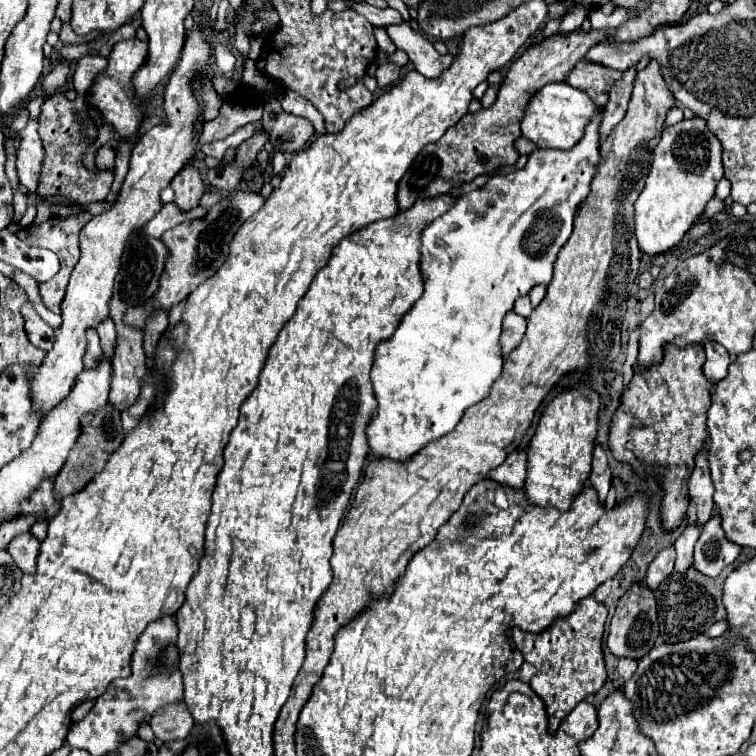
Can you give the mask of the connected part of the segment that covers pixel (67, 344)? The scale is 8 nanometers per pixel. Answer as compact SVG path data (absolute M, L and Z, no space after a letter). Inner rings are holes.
M203 26L193 30L191 36L187 38L179 66L171 74L169 84L165 88L165 102L163 102L165 124L145 132L143 138L133 148L129 174L125 176L119 198L107 212L91 218L87 226L83 226L83 232L79 232L81 258L71 274L67 294L61 304L63 326L55 330L55 344L45 354L37 374L33 376L31 398L35 398L33 402L39 412L49 412L51 408L55 408L71 392L71 386L75 386L77 376L83 370L83 356L87 348L85 332L89 326L99 326L109 316L113 280L115 274L119 272L121 254L125 250L129 234L141 228L143 224L147 224L163 208L159 200L161 190L169 186L169 182L179 174L179 170L183 170L183 166L187 166L189 158L193 156L193 146L197 138L195 122L199 122L201 104L191 92L191 82L207 68L211 60L211 46L207 42L207 34L209 30Z

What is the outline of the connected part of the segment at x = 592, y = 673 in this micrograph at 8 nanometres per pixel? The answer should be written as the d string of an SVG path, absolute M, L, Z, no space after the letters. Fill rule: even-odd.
M587 596L579 602L575 614L557 620L551 628L541 634L525 634L515 628L511 638L517 650L523 654L525 662L533 664L539 672L531 678L533 692L543 700L547 718L549 718L549 734L553 734L561 720L575 708L577 702L585 700L589 694L597 694L607 680L605 662L603 662L603 630L607 620L605 604L597 602L593 596ZM543 662L549 664L547 672L541 672Z

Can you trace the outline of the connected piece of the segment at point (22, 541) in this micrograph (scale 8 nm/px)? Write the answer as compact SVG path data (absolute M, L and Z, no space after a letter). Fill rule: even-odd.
M19 534L13 538L13 542L7 546L9 554L13 556L19 570L25 574L35 574L35 560L39 554L39 540L33 534Z

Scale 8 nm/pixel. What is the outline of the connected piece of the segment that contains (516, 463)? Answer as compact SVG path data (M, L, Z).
M515 450L511 452L505 462L495 468L489 478L493 482L497 482L499 486L507 486L507 488L523 488L525 482L525 474L527 474L527 454L523 450Z

